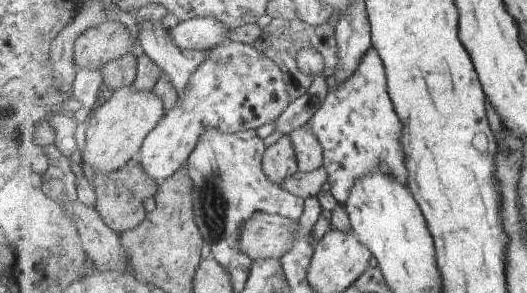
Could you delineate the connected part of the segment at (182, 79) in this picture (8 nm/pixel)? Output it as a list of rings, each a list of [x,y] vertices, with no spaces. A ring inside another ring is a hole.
[[[158,21],[146,22],[139,25],[138,39],[142,49],[162,69],[163,77],[167,77],[170,82],[174,83],[174,86],[178,89],[179,98],[182,98],[186,94],[186,89],[190,86],[190,83],[193,82],[195,70],[198,70],[199,65],[206,60],[206,53],[209,50],[214,50],[217,46],[203,51],[183,50],[173,44],[167,44],[169,43],[167,38],[172,37],[170,31],[171,29],[163,29]]]

